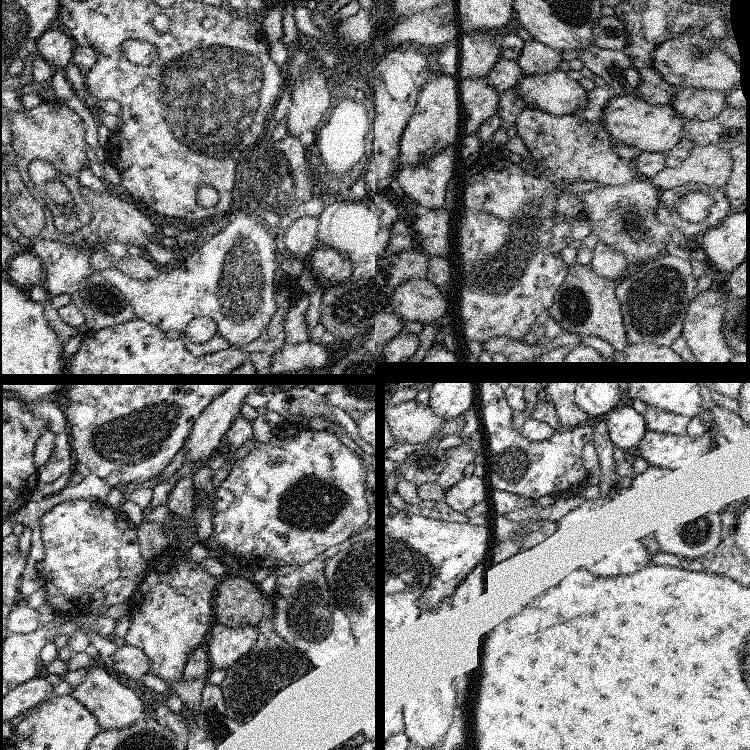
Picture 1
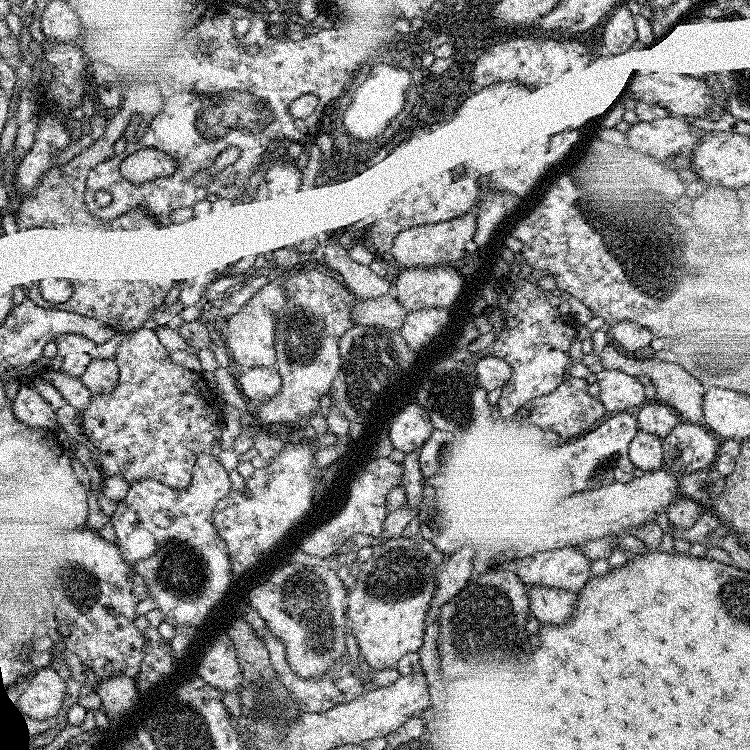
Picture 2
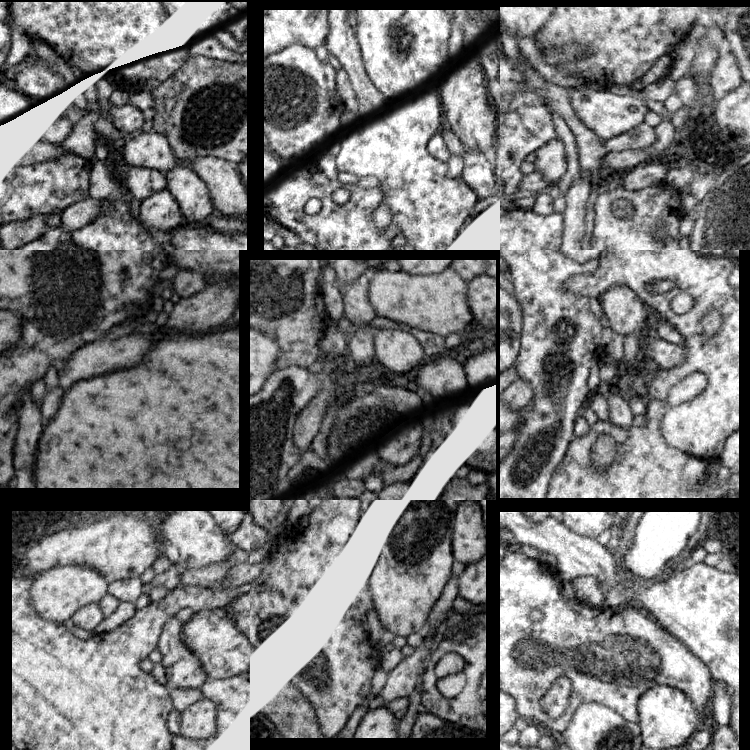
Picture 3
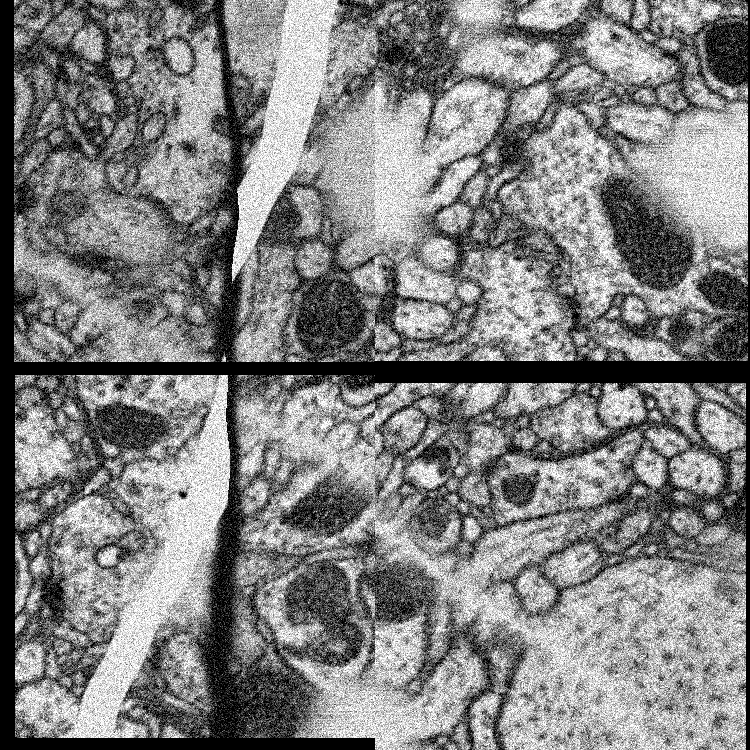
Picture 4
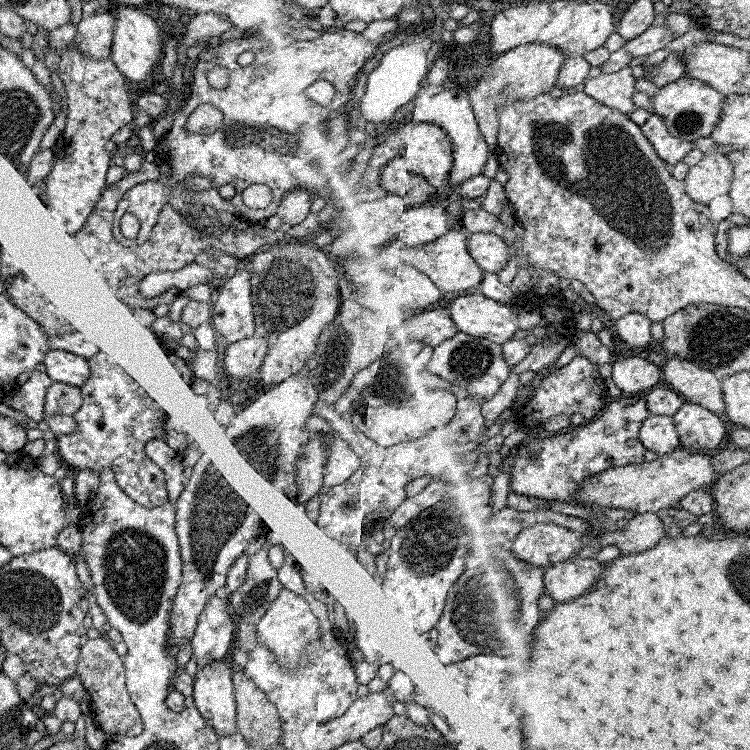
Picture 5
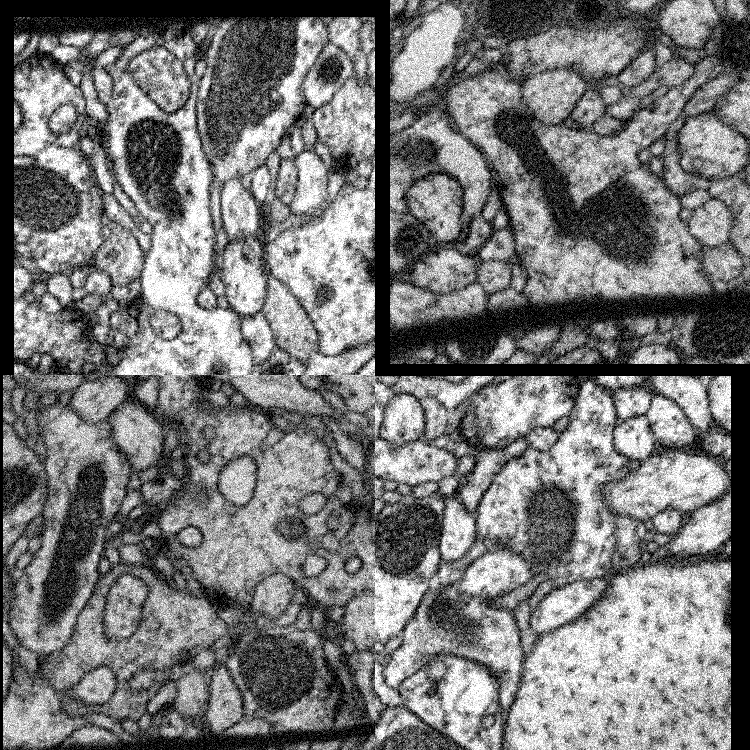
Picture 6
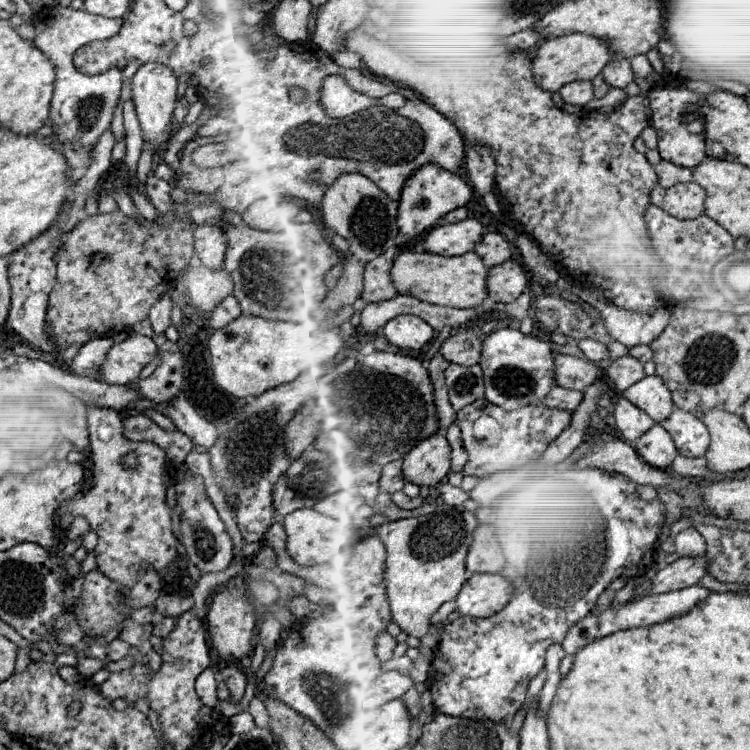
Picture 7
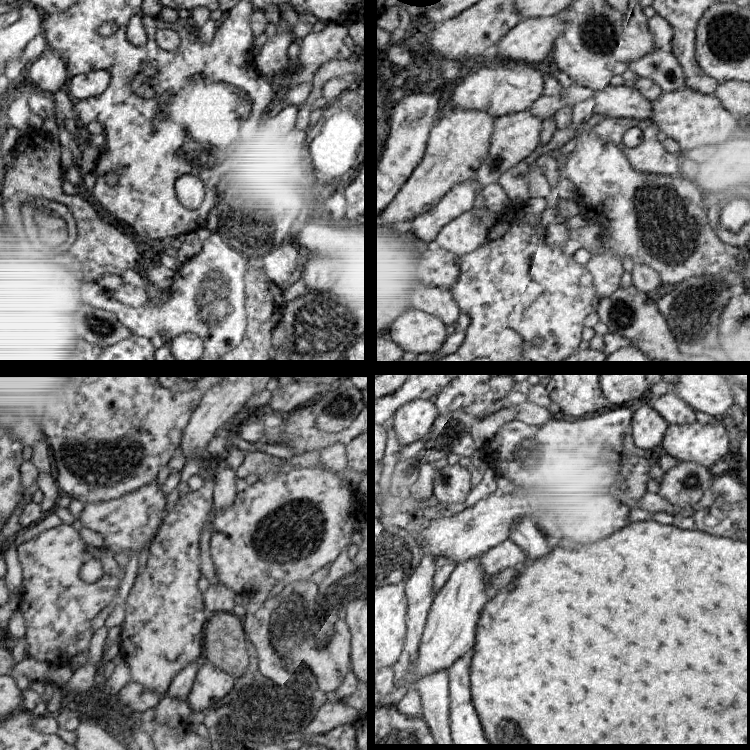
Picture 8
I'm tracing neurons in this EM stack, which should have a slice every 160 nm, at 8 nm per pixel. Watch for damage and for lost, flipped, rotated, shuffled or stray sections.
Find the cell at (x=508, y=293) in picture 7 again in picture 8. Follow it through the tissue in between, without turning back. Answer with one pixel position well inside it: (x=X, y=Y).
(x=439, y=268)

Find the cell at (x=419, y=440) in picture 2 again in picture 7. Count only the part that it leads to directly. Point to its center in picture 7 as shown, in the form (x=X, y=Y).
(x=428, y=464)

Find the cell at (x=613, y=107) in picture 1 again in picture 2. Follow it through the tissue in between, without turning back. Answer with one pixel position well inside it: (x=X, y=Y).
(x=724, y=159)

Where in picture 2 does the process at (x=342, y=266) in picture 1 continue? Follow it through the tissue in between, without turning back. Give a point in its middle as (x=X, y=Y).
(x=418, y=289)

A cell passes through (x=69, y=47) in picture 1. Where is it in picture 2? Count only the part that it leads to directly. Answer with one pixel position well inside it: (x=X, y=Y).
(x=60, y=23)

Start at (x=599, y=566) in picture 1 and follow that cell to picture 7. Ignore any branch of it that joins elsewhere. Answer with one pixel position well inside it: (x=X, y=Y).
(x=484, y=594)

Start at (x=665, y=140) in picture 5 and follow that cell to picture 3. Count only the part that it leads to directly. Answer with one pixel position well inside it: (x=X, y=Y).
(x=183, y=670)

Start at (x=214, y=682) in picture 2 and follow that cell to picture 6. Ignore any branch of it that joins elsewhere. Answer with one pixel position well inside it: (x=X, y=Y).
(x=245, y=275)

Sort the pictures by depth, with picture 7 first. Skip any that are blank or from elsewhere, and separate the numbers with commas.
7, 3, 6, 5, 2, 4, 8, 1

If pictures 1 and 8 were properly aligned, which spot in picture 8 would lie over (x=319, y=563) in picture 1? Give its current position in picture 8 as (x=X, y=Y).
(x=301, y=596)

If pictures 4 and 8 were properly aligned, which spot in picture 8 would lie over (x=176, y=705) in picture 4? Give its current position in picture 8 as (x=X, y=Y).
(x=99, y=727)

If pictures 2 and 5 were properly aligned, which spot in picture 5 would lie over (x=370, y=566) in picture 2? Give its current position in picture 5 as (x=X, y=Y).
(x=391, y=545)

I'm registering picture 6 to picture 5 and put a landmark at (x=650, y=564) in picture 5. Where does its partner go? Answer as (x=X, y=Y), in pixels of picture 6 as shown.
(x=622, y=579)

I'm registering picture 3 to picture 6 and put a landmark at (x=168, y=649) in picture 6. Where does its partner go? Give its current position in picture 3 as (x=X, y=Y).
(x=666, y=18)

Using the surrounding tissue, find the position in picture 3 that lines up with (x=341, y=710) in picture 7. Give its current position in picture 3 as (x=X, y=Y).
(x=334, y=698)

